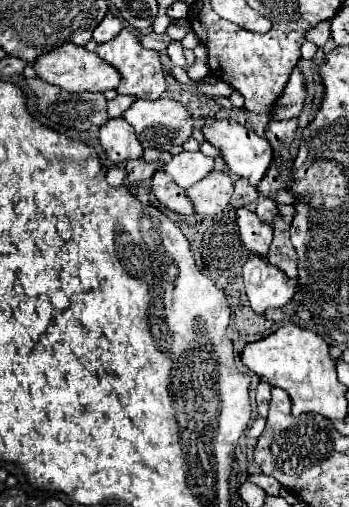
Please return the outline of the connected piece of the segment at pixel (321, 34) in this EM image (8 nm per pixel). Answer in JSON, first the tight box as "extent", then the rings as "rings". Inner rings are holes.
{"extent":[306,22,332,48],"rings":[[[320,22],[318,26],[314,26],[308,36],[306,36],[310,42],[314,42],[318,48],[324,48],[324,44],[332,38],[332,32],[330,32],[330,22]]]}

